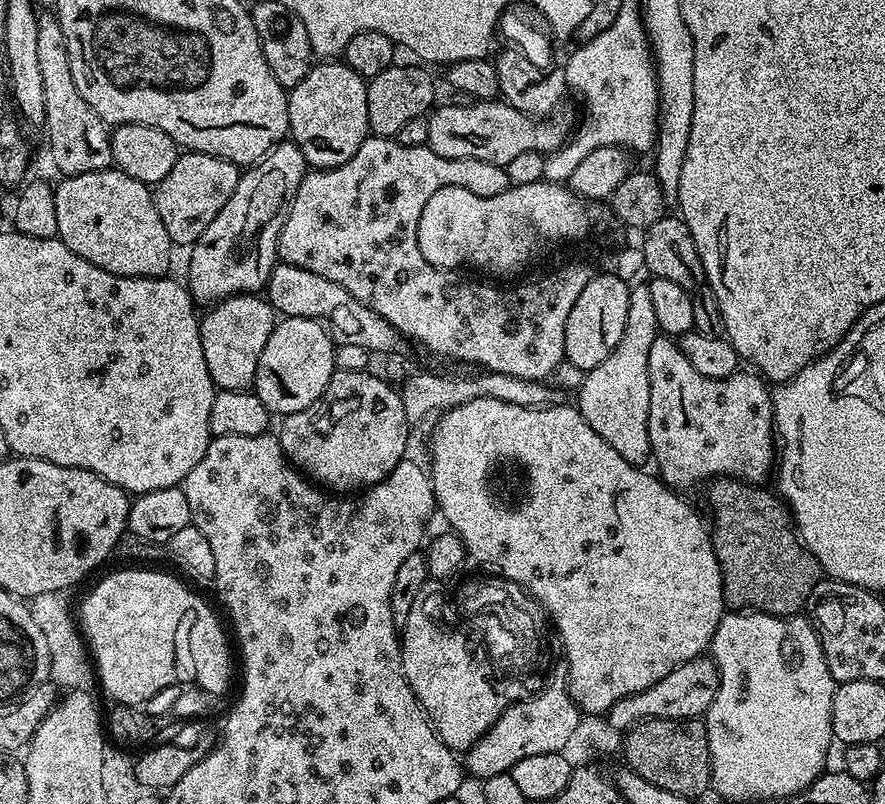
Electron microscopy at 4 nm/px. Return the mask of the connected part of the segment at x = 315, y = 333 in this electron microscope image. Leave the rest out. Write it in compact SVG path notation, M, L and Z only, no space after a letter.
M283 317L277 323L276 329L266 338L266 347L258 358L258 370L256 371L256 382L254 391L258 398L268 407L269 413L280 412L281 417L289 416L295 412L306 410L326 390L333 372L337 371L336 351L337 345L328 334L327 328L319 320L310 318Z

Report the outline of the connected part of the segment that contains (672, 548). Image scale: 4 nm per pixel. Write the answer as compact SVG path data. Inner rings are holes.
M474 398L443 413L435 424L430 475L439 515L444 515L448 523L445 525L464 543L464 551L471 563L473 560L482 571L488 572L484 574L519 584L546 609L554 625L559 647L560 644L564 647L564 656L568 659L568 693L581 713L598 711L600 700L621 700L646 690L654 686L654 682L662 682L662 678L666 678L670 670L682 666L682 662L690 662L695 656L703 656L709 651L714 630L718 630L720 619L726 615L726 593L709 525L705 521L703 524L699 514L680 497L683 495L669 488L659 475L644 472L648 470L626 462L626 458L622 458L622 454L618 454L610 442L594 434L586 418L582 418L579 407L566 403L549 408L531 408L516 406L514 402L502 402L502 398Z

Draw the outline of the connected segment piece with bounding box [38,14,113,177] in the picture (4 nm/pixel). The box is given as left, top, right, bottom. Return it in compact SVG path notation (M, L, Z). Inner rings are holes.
M52 14L41 15L39 22L38 63L42 69L42 86L46 89L46 118L42 131L48 139L53 166L60 171L61 177L90 174L94 170L113 167L109 125L90 110L90 102L86 102L86 98L78 94L78 86L74 86L74 74L70 74L70 58L60 23Z

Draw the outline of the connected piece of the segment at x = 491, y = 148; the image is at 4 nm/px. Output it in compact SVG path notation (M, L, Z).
M500 98L481 100L474 106L454 106L448 102L445 108L439 108L428 116L427 145L434 150L434 154L442 154L442 158L474 158L507 166L514 154L549 154L562 148L566 141L563 126L552 120L556 118L536 119L527 116Z

